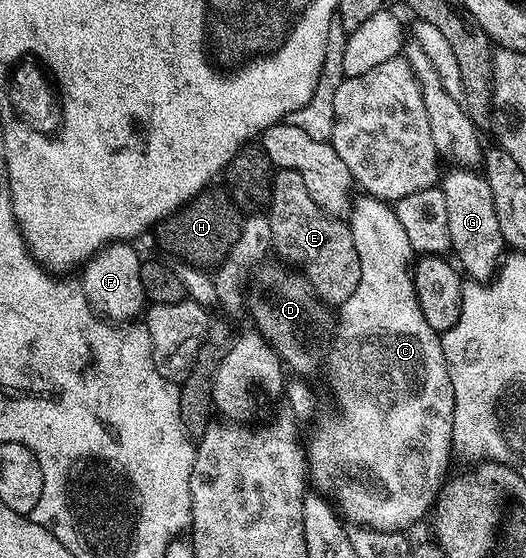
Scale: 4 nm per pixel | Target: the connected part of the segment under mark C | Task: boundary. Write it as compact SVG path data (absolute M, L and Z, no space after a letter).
M359 195L359 198L352 200L349 205L349 240L357 246L357 255L361 258L361 283L357 283L357 291L353 291L353 295L349 295L349 299L343 302L342 305L338 306L337 313L339 313L339 319L342 323L343 329L343 345L339 345L335 349L335 391L339 394L341 399L340 411L343 412L343 417L339 417L331 425L331 430L327 433L327 446L319 449L314 454L310 454L310 468L315 469L320 473L321 476L327 480L329 488L335 492L334 500L338 502L342 512L348 515L348 520L355 522L360 525L368 525L371 529L394 529L396 531L407 531L410 530L410 525L414 521L422 519L423 515L427 514L432 510L435 498L439 495L439 490L442 489L445 478L448 476L447 468L451 465L451 449L453 450L453 438L455 435L455 396L453 395L453 383L449 379L449 371L447 370L447 364L445 363L445 355L443 354L443 342L440 334L433 331L433 327L429 327L429 323L425 320L425 315L421 315L421 303L417 303L417 295L415 294L415 282L413 280L413 250L409 243L409 238L405 236L405 227L401 227L401 219L397 219L394 208L388 202L380 201L377 197L370 197L368 195Z

